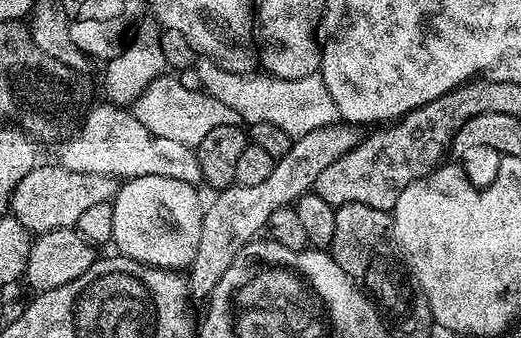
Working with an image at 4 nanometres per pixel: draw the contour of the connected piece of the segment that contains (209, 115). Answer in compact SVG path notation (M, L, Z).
M163 74L151 82L133 104L138 120L155 136L172 138L190 147L196 148L205 139L210 130L222 125L244 124L239 113L229 105L217 101L205 91L197 91L181 85L178 76Z

